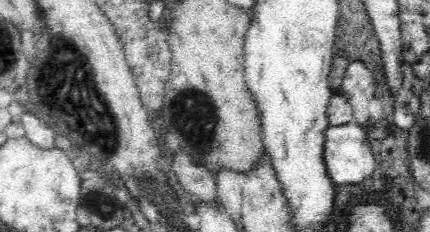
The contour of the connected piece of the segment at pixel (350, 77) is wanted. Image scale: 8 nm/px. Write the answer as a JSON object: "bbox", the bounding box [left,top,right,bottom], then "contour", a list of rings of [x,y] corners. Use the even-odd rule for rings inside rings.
{"bbox":[338,61,374,128],"contour":[[[360,61],[350,62],[338,93],[352,107],[353,121],[362,128],[369,124],[369,101],[374,98],[373,76]]]}

